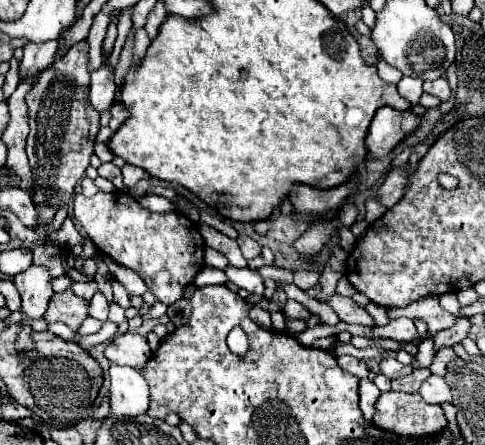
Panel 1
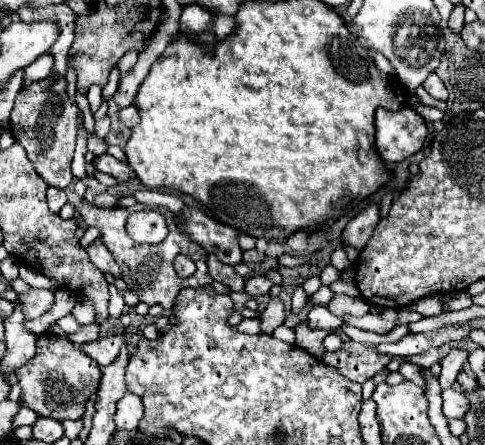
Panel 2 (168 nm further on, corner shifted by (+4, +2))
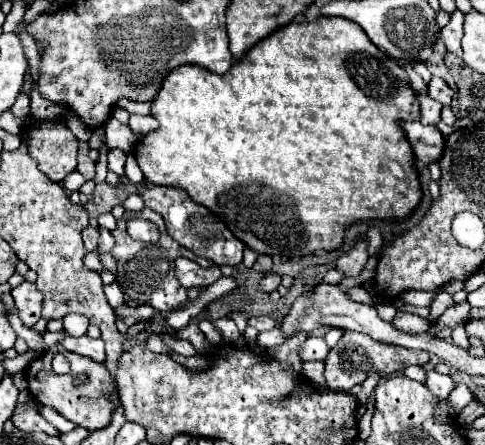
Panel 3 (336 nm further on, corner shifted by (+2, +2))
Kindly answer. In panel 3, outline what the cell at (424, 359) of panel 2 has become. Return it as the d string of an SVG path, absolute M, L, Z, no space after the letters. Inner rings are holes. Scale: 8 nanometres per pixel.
M344 332L340 342L326 356L326 364L324 364L326 372L324 372L324 376L326 376L326 382L328 382L330 388L348 390L348 388L354 388L354 386L362 384L374 372L378 372L380 376L390 376L390 374L402 372L410 364L424 366L424 364L428 364L428 360L430 360L428 352L408 350L408 348L402 348L402 346L380 344L380 342L372 340L368 334L362 334L362 332Z

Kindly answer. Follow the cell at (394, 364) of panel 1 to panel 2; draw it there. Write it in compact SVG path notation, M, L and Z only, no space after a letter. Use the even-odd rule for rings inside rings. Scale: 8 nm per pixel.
M404 362L404 364L398 368L398 372L400 372L406 380L412 380L414 384L418 384L418 386L424 388L424 378L422 378L420 368L418 368L416 364L412 364L412 362Z

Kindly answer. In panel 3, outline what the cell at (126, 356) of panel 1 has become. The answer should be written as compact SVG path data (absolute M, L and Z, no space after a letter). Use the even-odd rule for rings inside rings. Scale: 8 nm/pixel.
M66 336L60 346L68 352L74 352L74 354L80 354L80 356L86 356L86 358L92 358L94 362L104 362L104 342L98 338L90 338L90 336L80 336L80 338L72 338L72 336Z

